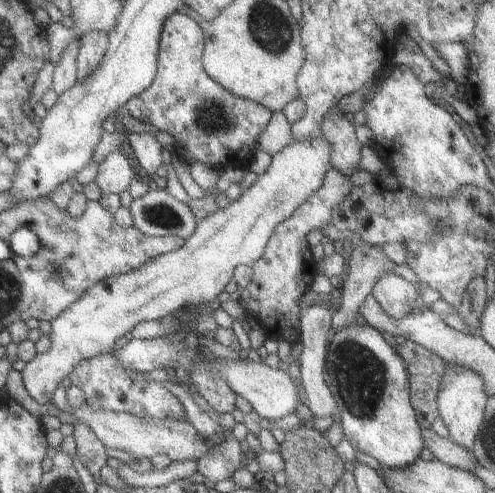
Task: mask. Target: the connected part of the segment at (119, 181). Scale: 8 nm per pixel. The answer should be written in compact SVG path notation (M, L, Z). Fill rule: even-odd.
M115 150L110 152L97 165L97 174L94 181L101 196L106 196L111 193L119 194L127 190L127 186L133 179L139 180L138 176L133 174L127 158L123 157L119 150Z

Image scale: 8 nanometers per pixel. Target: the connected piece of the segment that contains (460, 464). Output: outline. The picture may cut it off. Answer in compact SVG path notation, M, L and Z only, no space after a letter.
M421 428L420 433L423 446L431 452L433 459L437 459L447 466L473 473L473 468L477 466L478 462L471 451L461 448L447 437L437 436L429 428Z

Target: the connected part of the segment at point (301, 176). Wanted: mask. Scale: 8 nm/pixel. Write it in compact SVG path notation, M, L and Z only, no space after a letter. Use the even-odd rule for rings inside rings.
M321 135L297 140L297 142L289 141L283 150L271 155L267 170L263 174L258 174L255 182L246 188L237 200L230 201L225 208L215 210L213 214L196 222L195 230L184 239L179 248L159 255L147 264L135 270L129 270L125 274L103 278L87 289L73 304L67 306L59 316L48 320L49 333L45 335L49 338L49 348L42 353L36 352L20 371L23 388L29 394L29 398L40 406L41 413L51 402L53 390L73 370L73 366L77 366L81 360L87 360L91 356L105 354L112 348L115 340L131 332L133 326L137 326L140 322L172 315L181 308L187 308L189 304L214 304L217 294L232 279L233 269L237 265L250 265L257 260L275 225L289 218L293 210L321 186L325 172L330 167L329 152L331 152L331 146Z

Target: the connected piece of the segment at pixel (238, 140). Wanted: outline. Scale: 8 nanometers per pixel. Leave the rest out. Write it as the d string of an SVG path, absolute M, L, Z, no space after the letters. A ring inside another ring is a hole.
M181 11L171 12L161 26L153 80L123 108L139 120L171 134L174 153L186 162L201 162L224 169L230 162L248 158L256 149L257 138L267 126L271 111L260 104L233 96L213 82L201 64L203 32Z

